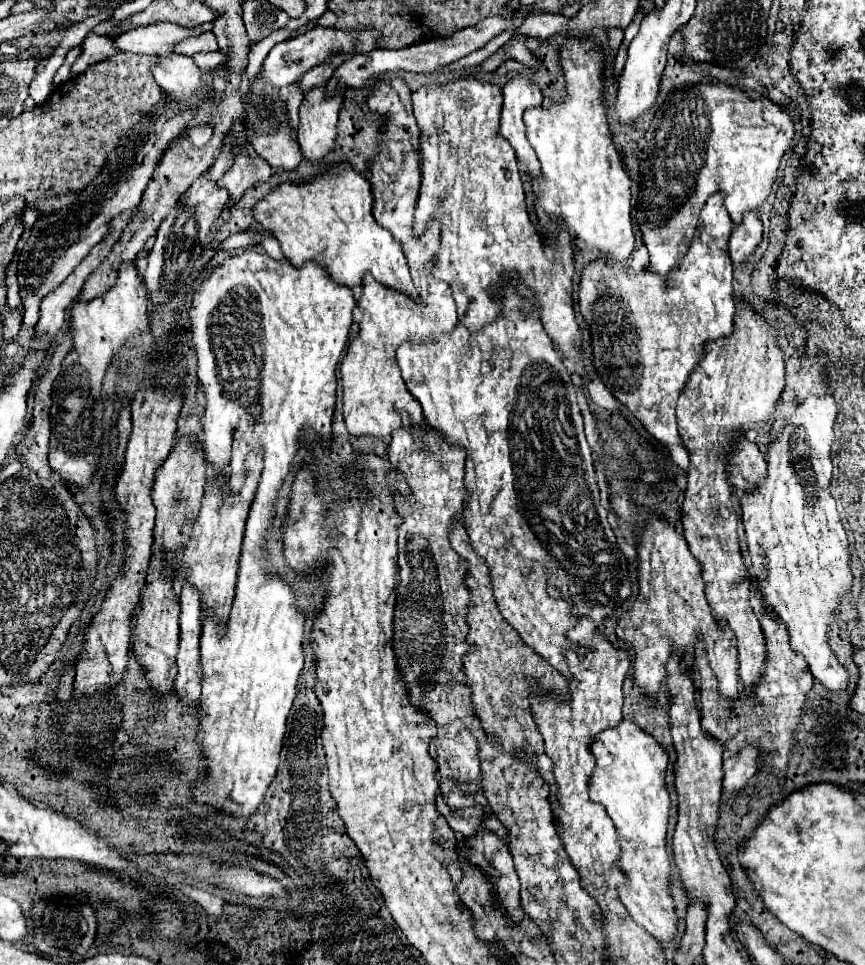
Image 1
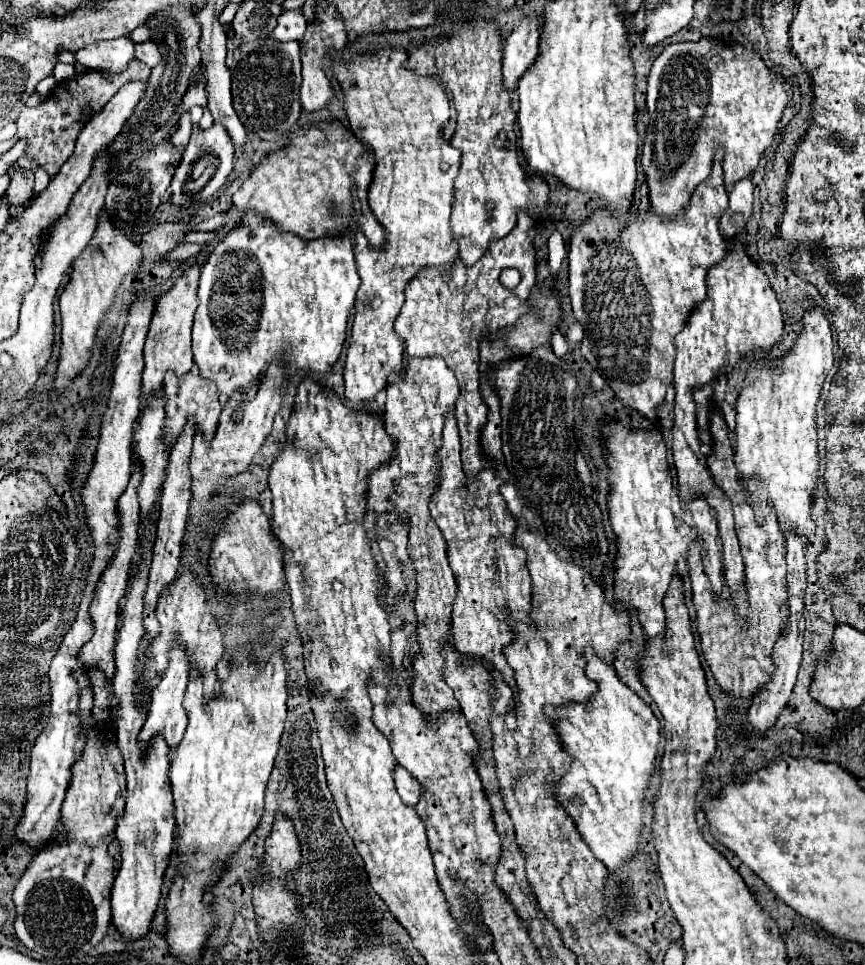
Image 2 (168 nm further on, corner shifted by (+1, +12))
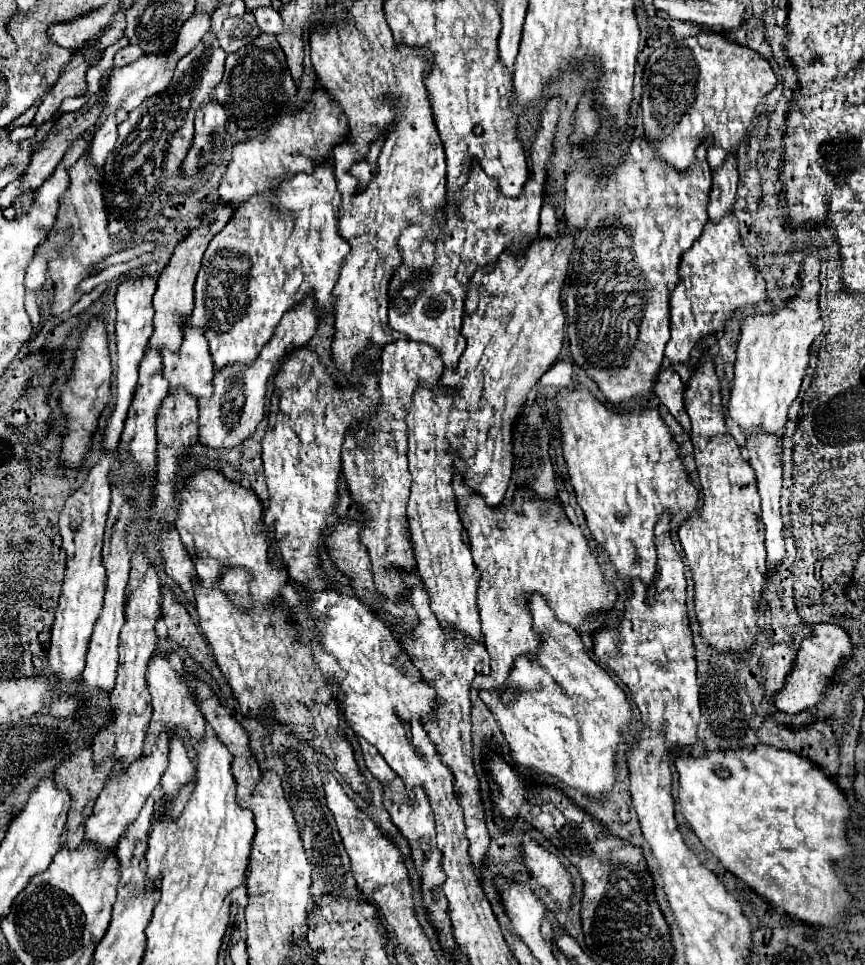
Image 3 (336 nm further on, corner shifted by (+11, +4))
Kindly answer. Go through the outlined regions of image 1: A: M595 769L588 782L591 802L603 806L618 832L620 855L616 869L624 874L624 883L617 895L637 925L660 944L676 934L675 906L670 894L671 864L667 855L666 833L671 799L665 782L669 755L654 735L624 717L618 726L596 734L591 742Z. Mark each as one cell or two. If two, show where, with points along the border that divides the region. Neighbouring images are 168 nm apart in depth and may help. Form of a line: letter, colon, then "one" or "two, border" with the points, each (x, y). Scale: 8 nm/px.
A: one

